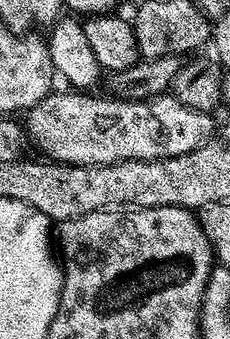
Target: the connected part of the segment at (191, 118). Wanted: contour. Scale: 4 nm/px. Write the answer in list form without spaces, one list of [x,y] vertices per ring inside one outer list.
[[[77,89],[53,90],[38,105],[26,112],[26,134],[31,146],[41,151],[45,160],[66,163],[69,167],[101,167],[131,159],[173,159],[204,146],[213,138],[212,118],[206,111],[195,111],[171,93],[158,94],[147,99],[99,99],[96,93]]]

